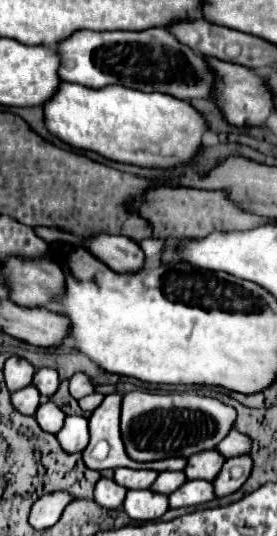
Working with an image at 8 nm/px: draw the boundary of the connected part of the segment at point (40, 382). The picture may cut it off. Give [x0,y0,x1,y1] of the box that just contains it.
[33,368,61,398]

